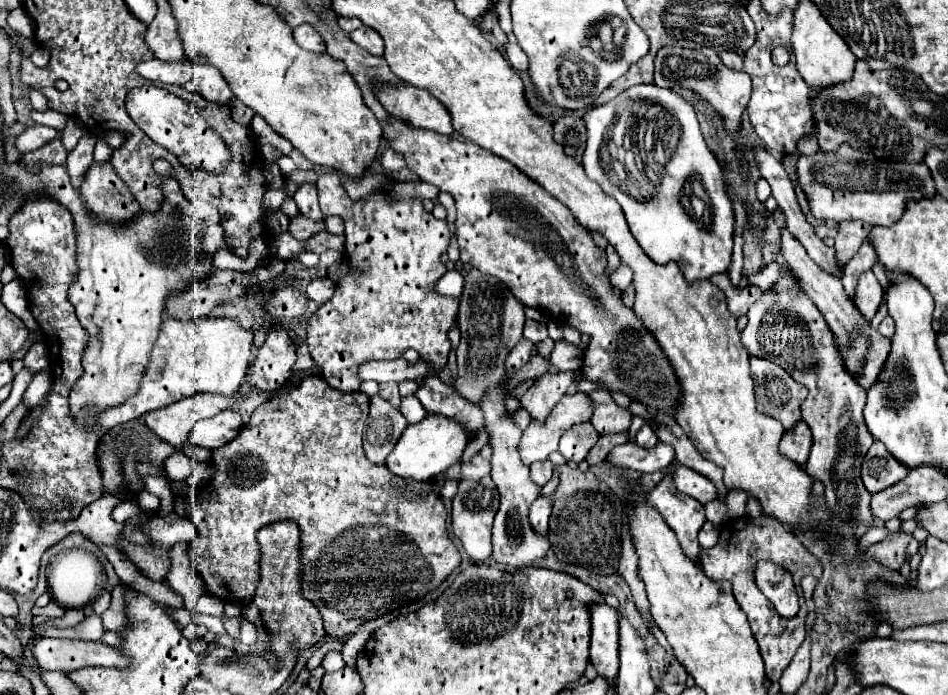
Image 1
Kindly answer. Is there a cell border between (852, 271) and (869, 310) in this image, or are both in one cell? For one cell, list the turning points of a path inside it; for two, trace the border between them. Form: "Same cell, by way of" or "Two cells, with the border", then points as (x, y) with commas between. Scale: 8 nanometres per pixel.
Two cells, with the border (852, 298), (852, 294), (854, 294), (858, 283), (858, 278), (864, 272), (871, 270)

